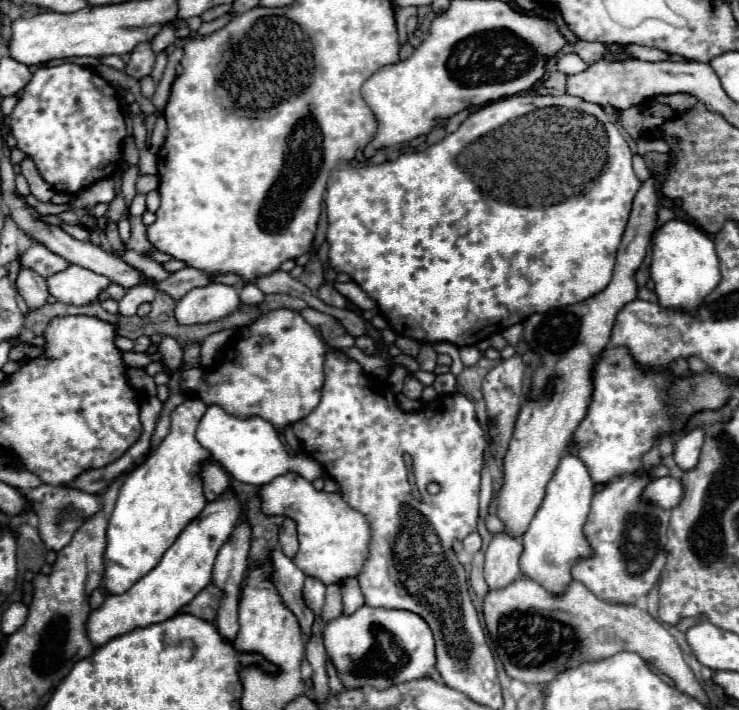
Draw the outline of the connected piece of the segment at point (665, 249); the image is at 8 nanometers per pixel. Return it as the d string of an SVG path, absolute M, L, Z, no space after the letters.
M682 219L666 221L658 227L652 243L650 277L656 283L658 303L694 313L702 299L720 283L720 267L714 241L698 225Z

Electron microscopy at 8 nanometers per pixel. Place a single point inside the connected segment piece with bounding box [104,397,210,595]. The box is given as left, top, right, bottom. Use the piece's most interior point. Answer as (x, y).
(158, 499)

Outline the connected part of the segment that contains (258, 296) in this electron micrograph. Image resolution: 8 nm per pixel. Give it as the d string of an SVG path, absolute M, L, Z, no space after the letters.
M248 283L248 285L244 285L242 291L240 291L240 299L242 299L244 303L248 303L248 305L256 305L256 303L260 303L260 301L264 299L264 293L262 293L256 285Z

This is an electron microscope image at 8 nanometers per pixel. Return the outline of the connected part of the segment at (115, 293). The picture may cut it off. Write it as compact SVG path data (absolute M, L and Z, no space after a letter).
M110 283L110 285L104 289L104 293L100 295L100 299L116 299L116 301L120 301L120 299L124 297L124 293L126 293L126 289L124 289L122 285Z

